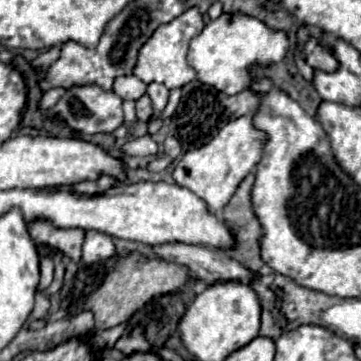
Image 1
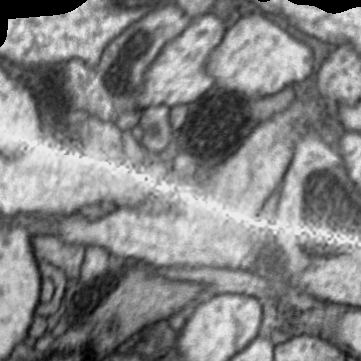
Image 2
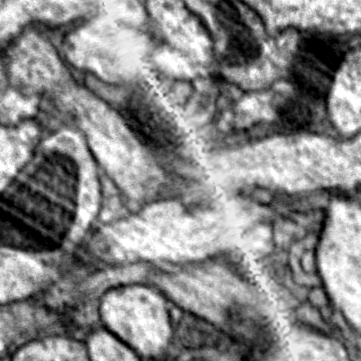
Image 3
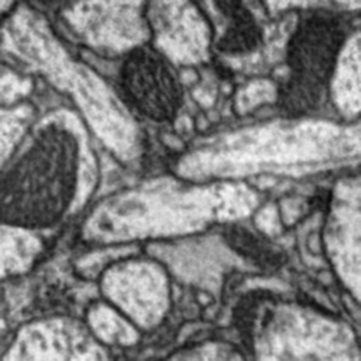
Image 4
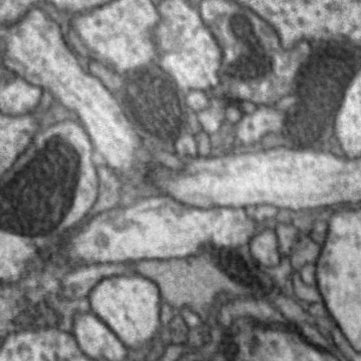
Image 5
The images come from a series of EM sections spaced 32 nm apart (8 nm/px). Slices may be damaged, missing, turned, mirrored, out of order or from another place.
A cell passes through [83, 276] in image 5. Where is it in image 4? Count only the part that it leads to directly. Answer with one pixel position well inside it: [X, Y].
[89, 265]

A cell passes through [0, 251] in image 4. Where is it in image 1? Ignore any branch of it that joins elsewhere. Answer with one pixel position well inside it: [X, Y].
[334, 242]

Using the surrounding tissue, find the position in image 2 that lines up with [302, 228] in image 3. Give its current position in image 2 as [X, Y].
[55, 253]

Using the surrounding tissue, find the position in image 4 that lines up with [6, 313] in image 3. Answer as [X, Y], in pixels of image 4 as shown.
[7, 291]

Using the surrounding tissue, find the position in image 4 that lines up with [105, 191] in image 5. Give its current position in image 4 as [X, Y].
[105, 175]

